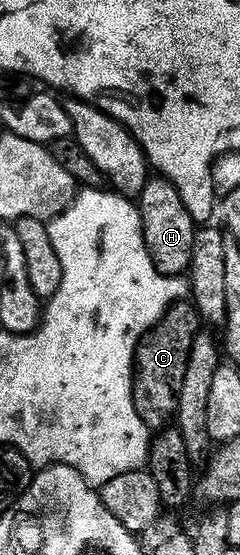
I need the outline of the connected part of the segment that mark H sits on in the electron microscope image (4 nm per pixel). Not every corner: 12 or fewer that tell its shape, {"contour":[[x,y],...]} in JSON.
{"contour":[[169,180],[138,207],[146,250],[166,276],[192,266],[198,226]]}

